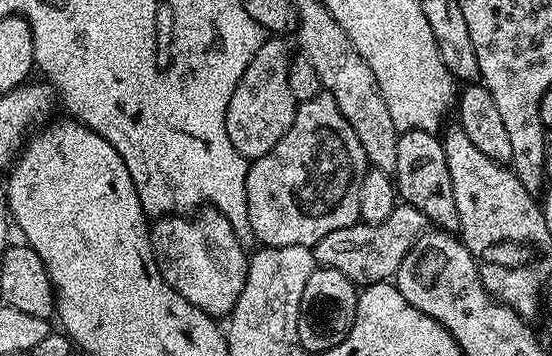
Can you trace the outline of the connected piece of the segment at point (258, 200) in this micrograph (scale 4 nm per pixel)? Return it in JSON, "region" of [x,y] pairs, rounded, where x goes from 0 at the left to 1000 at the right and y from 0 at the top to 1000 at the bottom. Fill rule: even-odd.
{"region":[[[589,258],[565,270],[565,281],[543,287],[540,312],[529,337],[529,360],[507,382],[500,416],[493,416],[478,438],[458,447],[446,469],[446,525],[449,528],[449,618],[453,621],[451,654],[469,669],[475,691],[560,691],[569,694],[594,652],[609,652],[614,640],[630,640],[652,615],[652,517],[659,517],[659,494],[667,475],[663,430],[652,416],[652,382],[638,371],[638,348],[623,337],[623,315],[609,292],[601,267]]]}

